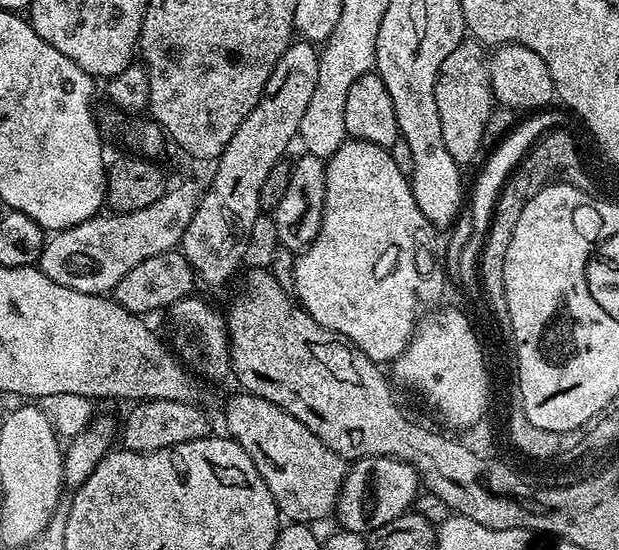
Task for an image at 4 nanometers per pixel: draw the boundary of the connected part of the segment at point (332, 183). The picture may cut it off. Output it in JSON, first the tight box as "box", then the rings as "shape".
{"box":[294,138,446,366],"shape":[[[349,138],[345,140],[342,146],[338,146],[338,150],[333,156],[327,157],[324,169],[326,170],[326,198],[324,199],[322,226],[318,230],[318,238],[314,238],[312,245],[305,252],[301,252],[295,257],[294,286],[296,289],[294,296],[300,307],[306,309],[312,315],[314,322],[318,322],[326,330],[345,336],[358,350],[362,350],[362,354],[366,354],[366,358],[375,360],[377,364],[384,366],[399,358],[406,350],[409,342],[412,341],[418,327],[418,321],[422,316],[422,312],[419,312],[416,307],[419,304],[426,303],[427,300],[438,299],[444,292],[446,272],[441,261],[439,259],[436,261],[435,244],[438,232],[426,218],[426,214],[422,214],[422,210],[418,210],[418,202],[412,193],[409,177],[398,168],[391,151],[387,147]]]}

